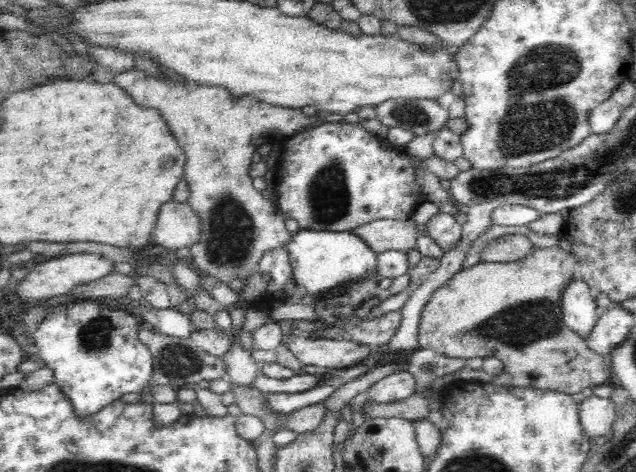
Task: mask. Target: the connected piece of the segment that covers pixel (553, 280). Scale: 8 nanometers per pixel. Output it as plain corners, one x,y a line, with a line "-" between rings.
532,248
523,258
514,259
510,262
480,262
470,268
463,268
460,272
454,274
448,282
445,282
440,288
437,288
437,291
430,296
426,306
422,309
417,336
419,346
436,351
450,358
499,358
503,362
503,372
490,381
490,383
494,383
496,386
533,387
534,390
556,390
564,391
566,394
576,394
577,392
581,392
583,388
593,388
604,384
610,376
611,363
606,362
605,358
601,354
598,354
597,351
590,350
588,343
585,342
585,337
580,336
571,328
568,328
563,321
561,298
564,290
574,282
574,266
576,266
576,258
570,256
568,252
560,250
560,248
544,248
544,250
540,250
540,248
534,250

